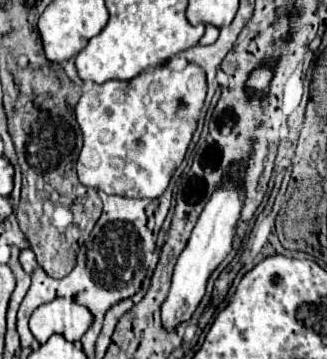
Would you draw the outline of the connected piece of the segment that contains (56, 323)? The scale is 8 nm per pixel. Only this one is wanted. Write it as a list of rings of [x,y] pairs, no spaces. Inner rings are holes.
[[[57,297],[39,306],[29,319],[29,329],[39,343],[59,333],[67,341],[79,341],[91,327],[93,315],[71,298]]]

